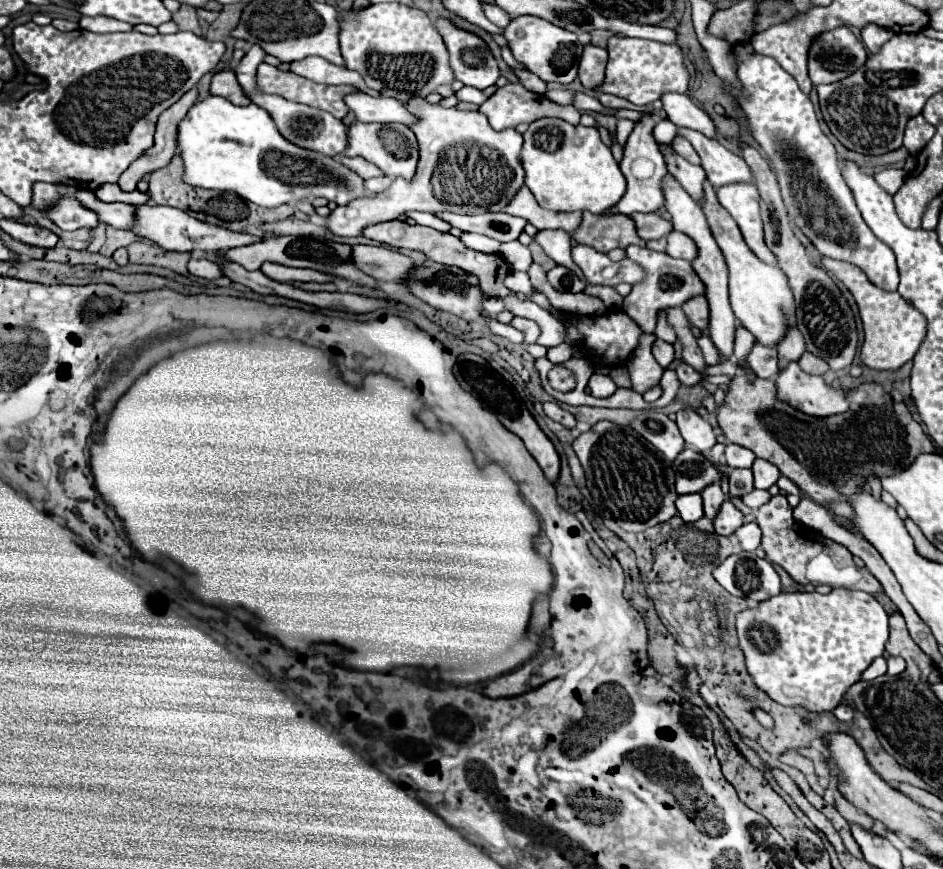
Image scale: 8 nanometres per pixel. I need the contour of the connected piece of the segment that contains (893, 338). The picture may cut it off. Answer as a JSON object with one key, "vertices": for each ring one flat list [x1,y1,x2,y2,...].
{"vertices":[[824,258,822,264,828,272,836,274,846,284,846,288,854,294,858,302,864,324,862,362,876,370,894,370,898,364,912,360,914,352,918,350,918,346,926,336,926,318,914,306,906,304,906,300,902,300,898,292,884,292,874,284,870,284,868,278,858,270,858,266,832,258]]}

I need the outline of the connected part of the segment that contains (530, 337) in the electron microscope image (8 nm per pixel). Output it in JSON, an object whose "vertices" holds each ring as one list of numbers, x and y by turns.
{"vertices":[[514,318,512,322,510,322,516,330,520,330,522,334,524,334,524,346,528,346,528,344,532,344,532,342,536,342,538,340,538,336,540,336,540,328,538,328,538,324,534,322,534,320,526,320,526,318]]}

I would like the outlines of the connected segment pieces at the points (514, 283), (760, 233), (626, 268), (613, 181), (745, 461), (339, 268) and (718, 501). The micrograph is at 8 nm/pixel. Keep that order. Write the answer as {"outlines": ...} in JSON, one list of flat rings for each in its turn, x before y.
{"outlines":[[[512,270,512,272,506,276,506,286,508,286,512,292,522,292,524,296,530,296,530,294,534,292,534,288,532,288,526,272,516,272,516,270]],[[730,184,716,190,720,204,732,214,748,248,766,264,776,266,772,250,764,242,764,228,760,215,759,193,754,184]],[[576,244,572,248,572,260,576,266,580,266,588,284,604,284,604,286,616,286,620,282,634,284,632,276,636,276,636,282,642,282,642,276,646,276,644,268,632,262,630,258,622,262,612,262,606,254,586,244]],[[540,118,528,126,524,132,522,166,526,170,526,186,546,210,590,210,600,214,612,208,626,192,626,178,610,148,602,142,598,128,574,126,560,118]],[[732,442,726,444,724,456,726,456,728,466,732,468,751,468,752,462,754,462,754,458,756,458,748,448,738,446,738,444,732,444]],[[274,236,274,238,264,238,258,244,230,248,230,250,218,250,216,256,220,256,220,258,224,256,226,260,234,260,236,264,244,266,246,270,260,270,260,266,264,262,276,262,282,266,320,270,320,272,326,272,326,274,332,274,338,278,346,278,346,280,362,284,362,286,376,284,370,276,366,276,364,272,354,268,352,260,350,260,350,246,348,244,340,244,340,242,332,242,332,240,316,238,316,236]],[[710,484,710,486,704,488,702,498,704,498,704,516,710,518,710,520,714,520,716,514,718,514,718,510,720,510,720,506,726,500,726,494,722,494,720,484]]]}

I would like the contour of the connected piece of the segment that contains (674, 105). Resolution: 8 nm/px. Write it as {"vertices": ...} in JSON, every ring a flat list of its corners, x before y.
{"vertices":[[668,92,666,96,662,96,662,102,664,102,664,110,666,110,668,118,676,126,698,130,698,132,702,132,708,138,716,136,716,124,712,122,712,118,702,108,698,108,688,98,688,94]]}

